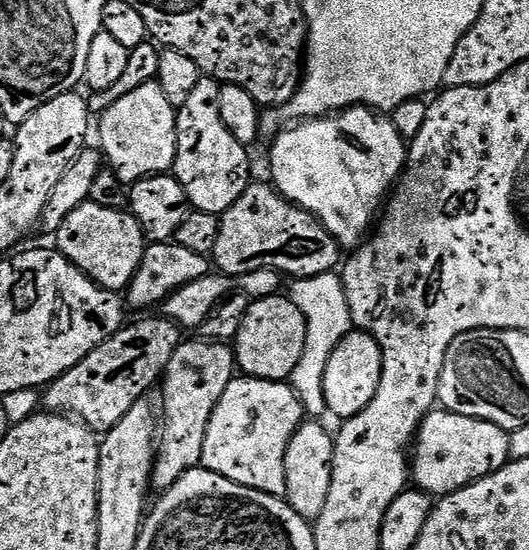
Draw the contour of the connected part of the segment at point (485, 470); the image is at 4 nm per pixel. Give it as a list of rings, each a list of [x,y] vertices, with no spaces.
[[[435,410],[424,418],[412,445],[412,480],[421,491],[441,498],[498,472],[511,459],[510,433],[500,426],[464,414]]]

